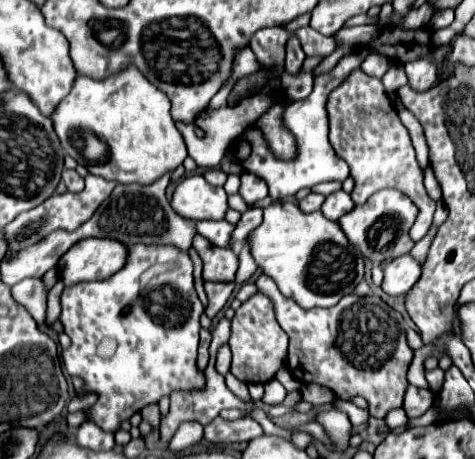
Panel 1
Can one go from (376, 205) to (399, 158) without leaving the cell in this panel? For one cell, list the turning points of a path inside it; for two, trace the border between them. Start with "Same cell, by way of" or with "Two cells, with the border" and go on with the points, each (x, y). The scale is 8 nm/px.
Two cells, with the border (354, 206), (362, 206), (375, 192), (380, 192), (384, 189), (400, 190), (418, 208), (417, 217), (409, 232), (413, 242)

